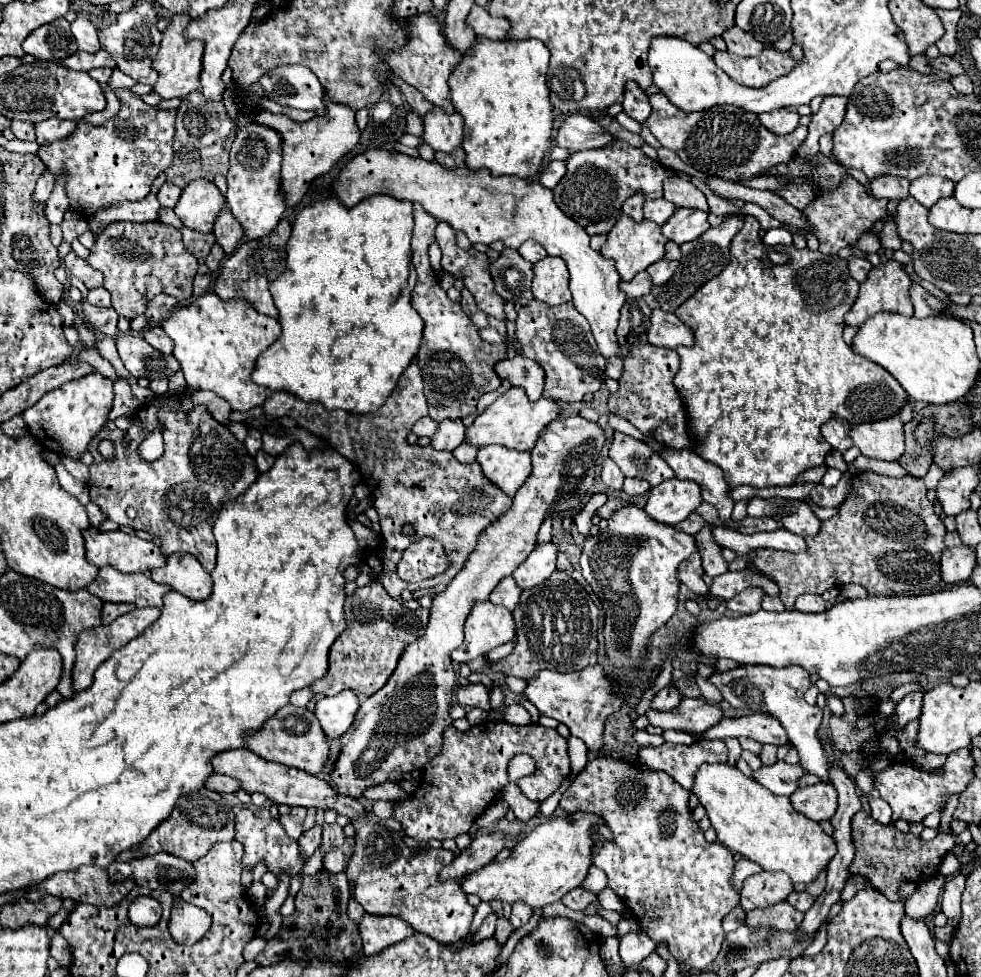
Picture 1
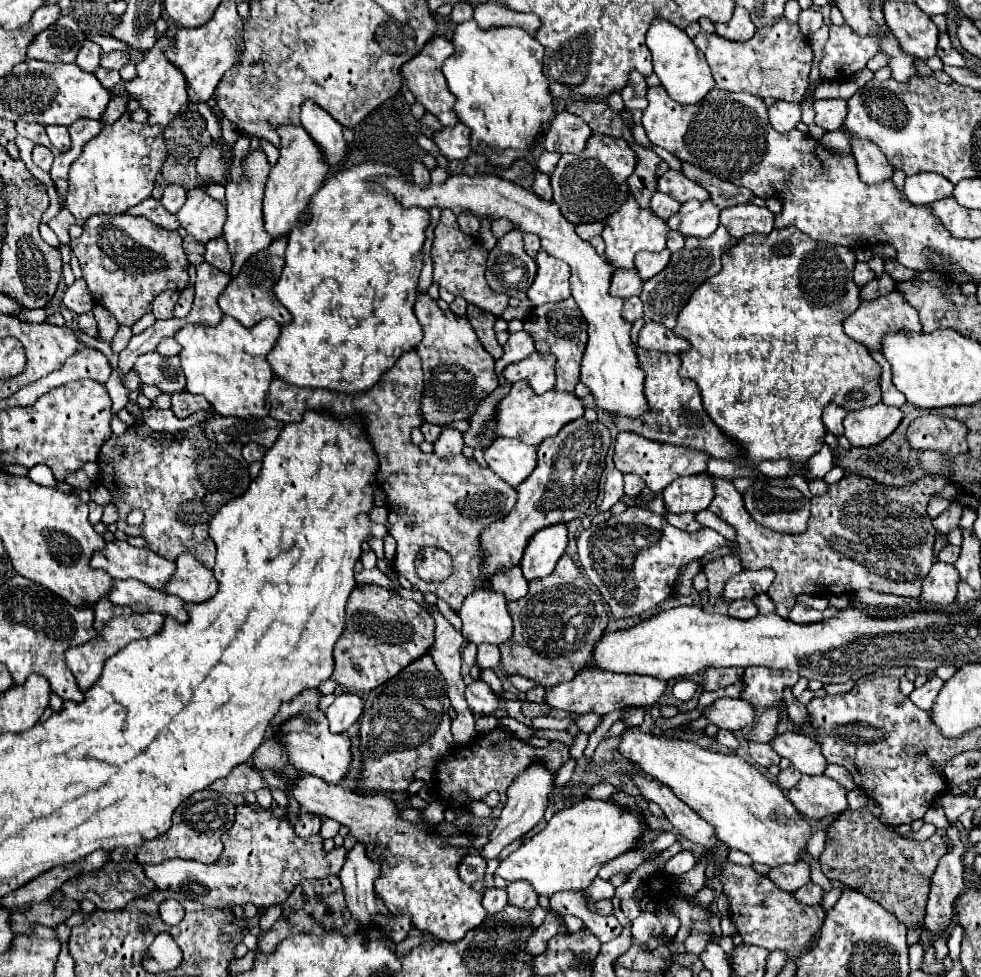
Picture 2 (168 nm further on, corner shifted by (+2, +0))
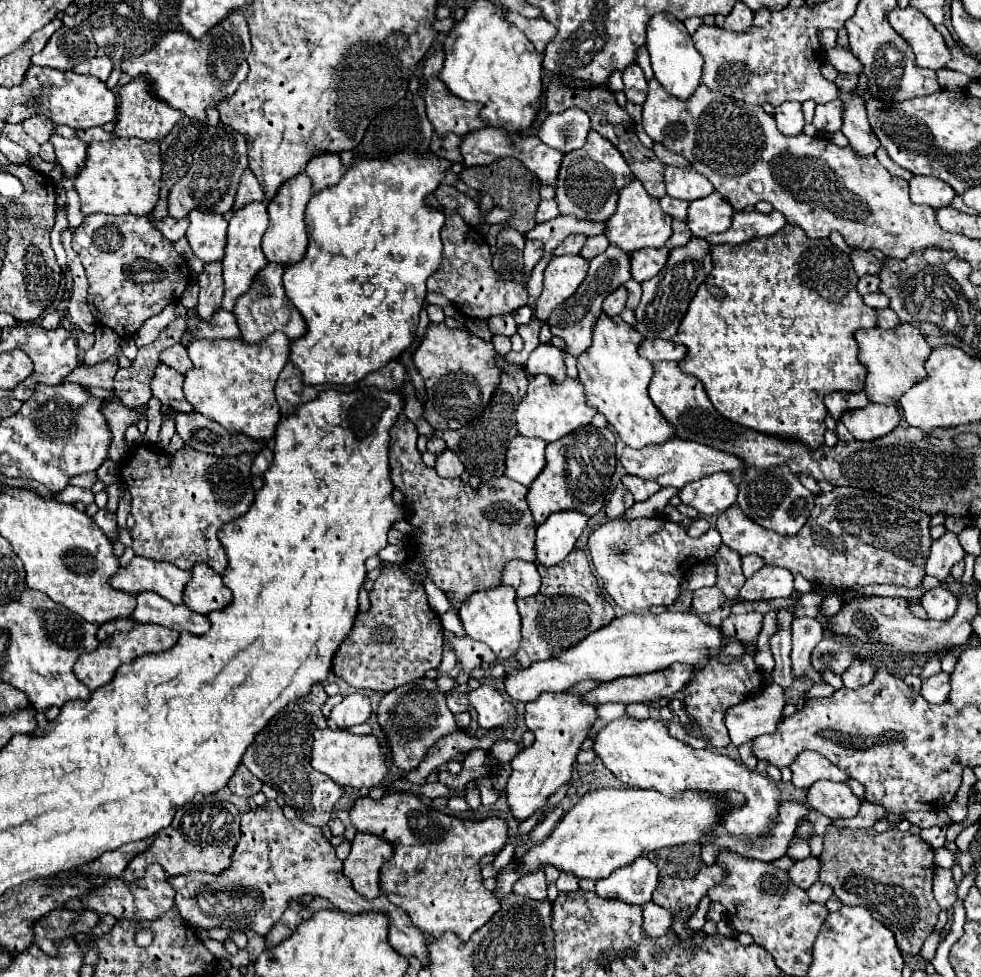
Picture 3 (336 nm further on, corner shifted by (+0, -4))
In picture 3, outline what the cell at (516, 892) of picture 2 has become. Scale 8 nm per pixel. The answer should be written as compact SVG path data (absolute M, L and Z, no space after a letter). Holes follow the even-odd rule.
M538 869L534 873L526 873L522 875L516 883L514 883L514 893L522 895L522 897L530 897L530 899L546 899L546 877L544 871Z

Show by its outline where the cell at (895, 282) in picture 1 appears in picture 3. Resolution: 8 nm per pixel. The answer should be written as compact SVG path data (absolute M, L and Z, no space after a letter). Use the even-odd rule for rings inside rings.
M900 323L896 329L860 329L856 331L858 341L858 359L866 365L868 375L864 381L864 391L872 403L898 405L902 393L906 393L916 381L926 377L926 357L930 355L930 347L924 335L908 323Z

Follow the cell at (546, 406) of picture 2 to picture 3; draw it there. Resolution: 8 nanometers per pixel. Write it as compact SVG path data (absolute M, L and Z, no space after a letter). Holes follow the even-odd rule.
M536 375L530 379L528 393L522 399L522 403L518 405L516 425L518 425L520 435L540 437L540 439L550 443L550 441L558 441L560 437L572 433L578 427L590 425L594 415L596 415L596 409L586 403L584 387L578 379L568 377L562 385L554 385L554 381L550 381L550 377Z

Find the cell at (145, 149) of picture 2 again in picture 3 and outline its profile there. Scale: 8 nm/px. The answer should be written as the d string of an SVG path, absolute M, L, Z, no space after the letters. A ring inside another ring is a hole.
M128 139L126 145L90 143L84 169L74 179L74 189L80 195L82 213L110 213L110 215L150 215L160 195L160 147L158 141Z

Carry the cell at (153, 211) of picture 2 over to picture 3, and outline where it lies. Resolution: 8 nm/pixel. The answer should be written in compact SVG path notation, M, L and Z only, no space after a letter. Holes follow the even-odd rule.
M166 217L162 221L154 221L154 225L162 231L162 235L166 239L170 239L174 243L174 241L178 241L178 239L182 239L186 235L186 229L188 229L190 221L188 219L172 219L172 217Z

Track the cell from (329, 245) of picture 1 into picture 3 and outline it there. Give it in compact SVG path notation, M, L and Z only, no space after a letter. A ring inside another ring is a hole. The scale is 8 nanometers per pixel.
M406 151L406 153L396 153L394 157L388 157L388 159L360 159L360 161L356 161L354 165L350 165L346 169L342 179L338 181L338 185L334 185L332 189L324 189L322 193L316 193L310 199L310 203L306 207L306 217L304 217L306 233L308 233L308 251L306 251L306 255L304 255L304 259L300 263L294 263L284 271L286 295L298 307L298 311L302 313L302 317L304 317L304 321L308 325L306 335L292 341L292 345L290 345L290 361L294 361L296 367L302 371L306 385L360 381L368 373L378 371L380 367L384 367L386 363L396 359L412 343L414 329L416 329L416 323L418 323L418 313L420 313L420 309L424 305L424 299L426 299L426 279L434 271L438 271L438 265L442 263L440 231L444 227L446 217L444 217L444 211L440 207L430 207L426 203L426 197L438 189L440 179L444 177L444 173L450 167L452 167L452 163L448 159L442 159L432 151L426 151L426 153Z

